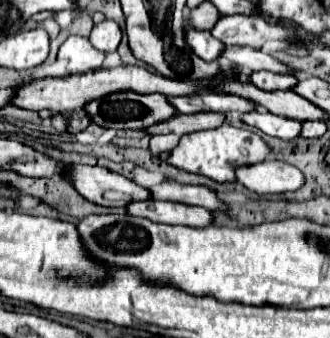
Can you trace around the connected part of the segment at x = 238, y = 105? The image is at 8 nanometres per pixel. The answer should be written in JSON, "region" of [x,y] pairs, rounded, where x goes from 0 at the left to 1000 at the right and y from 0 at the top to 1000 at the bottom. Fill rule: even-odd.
{"region":[[[579,275],[579,281],[555,281],[555,287],[512,287],[518,311],[530,311],[536,334],[603,334],[603,328],[724,328],[724,334],[748,334],[773,322],[773,305],[718,287],[718,281],[688,281],[688,275]]]}

